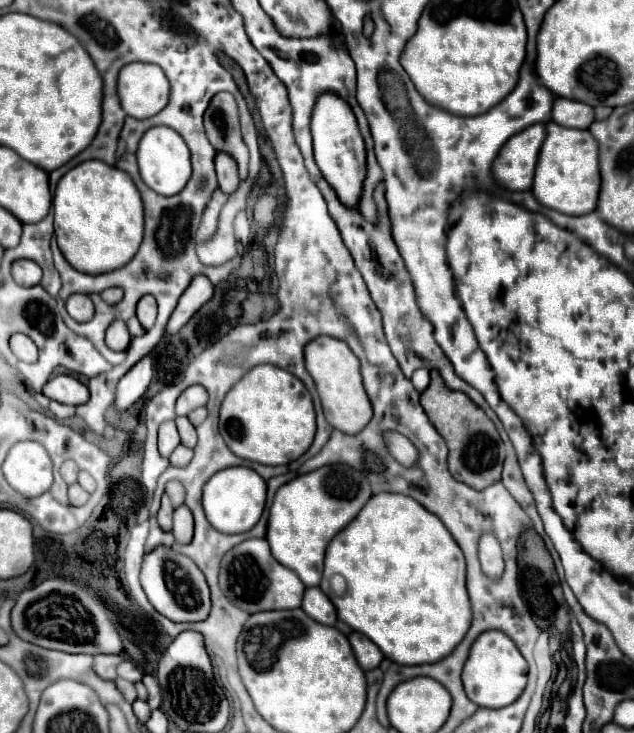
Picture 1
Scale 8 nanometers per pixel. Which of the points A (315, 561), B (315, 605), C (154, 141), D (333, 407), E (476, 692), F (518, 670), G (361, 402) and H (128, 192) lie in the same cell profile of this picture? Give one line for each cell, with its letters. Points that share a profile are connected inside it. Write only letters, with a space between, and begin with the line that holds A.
A
B
C
D G
E F
H

